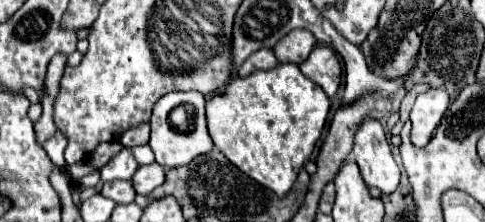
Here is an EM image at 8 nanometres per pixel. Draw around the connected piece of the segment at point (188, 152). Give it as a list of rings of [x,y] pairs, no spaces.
[[[197,91],[169,93],[157,101],[151,115],[151,139],[149,147],[155,153],[155,161],[167,169],[189,165],[195,157],[205,155],[213,149],[213,141],[205,121],[205,97]]]

